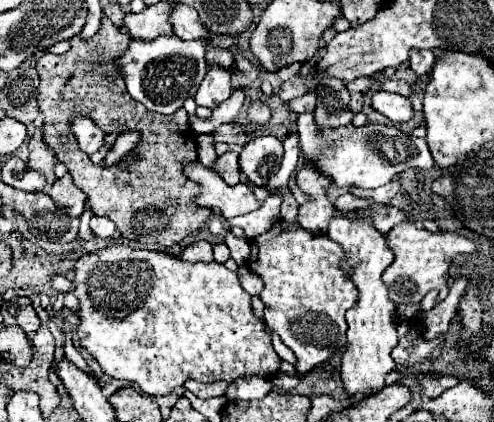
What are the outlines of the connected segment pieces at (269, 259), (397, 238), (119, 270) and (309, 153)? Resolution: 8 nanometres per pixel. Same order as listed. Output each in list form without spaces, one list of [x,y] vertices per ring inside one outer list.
[[[276,221],[266,233],[252,239],[248,267],[264,281],[260,293],[264,321],[294,351],[294,367],[300,375],[324,363],[336,349],[346,345],[344,313],[356,303],[358,295],[354,283],[338,267],[342,257],[344,251],[338,243],[328,237],[312,237],[300,225],[288,221]]]
[[[404,221],[400,225],[396,225],[388,235],[388,247],[394,253],[394,263],[384,271],[382,281],[388,285],[390,291],[390,299],[398,305],[398,303],[420,303],[424,299],[424,295],[432,289],[436,289],[440,293],[440,297],[444,299],[448,295],[448,269],[454,261],[456,255],[470,255],[476,251],[474,241],[452,233],[452,231],[440,231],[440,233],[430,233],[422,227],[418,227],[412,221]]]
[[[112,245],[82,255],[76,261],[72,293],[80,299],[78,337],[82,347],[88,349],[106,375],[130,381],[146,395],[168,395],[182,387],[186,379],[200,383],[232,383],[238,377],[270,377],[278,371],[280,357],[272,349],[264,323],[252,315],[250,295],[240,287],[238,273],[228,271],[216,261],[188,263],[168,253],[136,251],[128,245]]]
[[[302,113],[296,119],[300,147],[306,161],[312,161],[326,177],[338,187],[360,187],[376,189],[394,179],[396,173],[406,171],[406,159],[400,153],[414,153],[414,169],[432,169],[434,159],[426,145],[426,139],[418,139],[398,129],[390,129],[378,123],[368,123],[360,129],[346,125],[338,129],[318,129],[312,113]]]

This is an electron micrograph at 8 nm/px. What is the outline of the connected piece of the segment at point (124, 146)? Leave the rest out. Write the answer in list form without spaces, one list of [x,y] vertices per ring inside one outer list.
[[[130,131],[130,133],[122,133],[122,135],[118,135],[116,145],[114,145],[114,147],[112,147],[112,151],[108,153],[108,157],[104,159],[104,165],[120,163],[120,159],[136,147],[138,139],[140,139],[140,133],[138,133],[138,131]]]

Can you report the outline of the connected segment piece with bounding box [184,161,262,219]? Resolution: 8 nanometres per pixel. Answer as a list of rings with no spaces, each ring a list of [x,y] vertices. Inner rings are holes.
[[[200,161],[184,165],[184,175],[188,181],[200,185],[200,193],[194,197],[194,205],[220,211],[224,219],[246,215],[250,211],[260,209],[262,205],[260,201],[256,201],[248,185],[244,183],[238,183],[234,187],[226,185],[218,173],[204,167]]]

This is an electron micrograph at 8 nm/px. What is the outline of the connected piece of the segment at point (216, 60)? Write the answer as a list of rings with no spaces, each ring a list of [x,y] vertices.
[[[210,47],[208,53],[206,53],[206,61],[208,61],[208,67],[212,65],[220,65],[222,69],[230,69],[232,63],[234,63],[234,55],[226,49],[218,49],[218,47]]]

